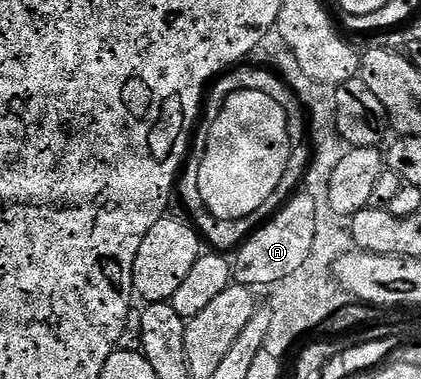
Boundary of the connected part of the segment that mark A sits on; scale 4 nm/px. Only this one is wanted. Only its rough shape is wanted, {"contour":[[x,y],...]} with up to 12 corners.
{"contour":[[292,196],[233,257],[234,280],[272,287],[313,247],[315,202]]}

